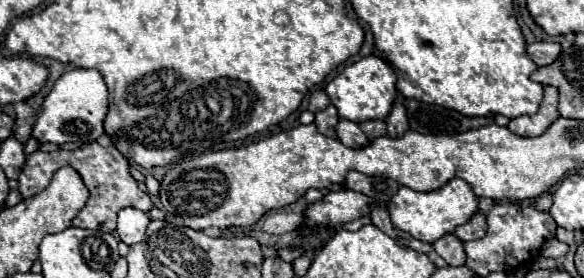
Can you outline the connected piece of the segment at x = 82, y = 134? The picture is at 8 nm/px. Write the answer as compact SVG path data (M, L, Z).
M69 68L53 86L43 102L43 110L33 128L39 142L95 142L105 134L105 116L109 112L109 90L103 76L93 68Z

